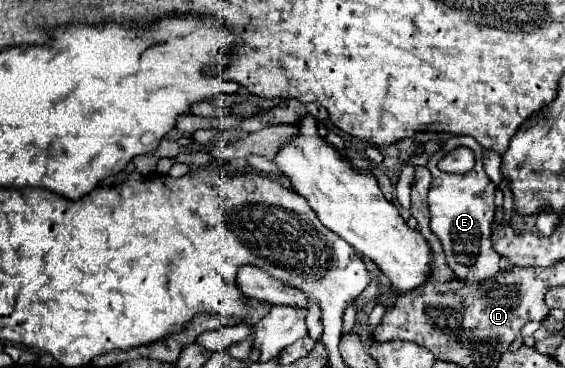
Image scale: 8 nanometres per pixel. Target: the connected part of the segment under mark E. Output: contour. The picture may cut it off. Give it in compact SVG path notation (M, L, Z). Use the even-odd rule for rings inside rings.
M446 137L440 141L440 149L428 159L426 165L432 173L432 185L428 191L428 205L430 205L430 231L440 239L446 261L456 273L458 281L466 283L482 283L490 277L494 277L500 271L500 255L492 249L492 219L494 219L494 191L496 185L486 177L482 169L482 147L472 137ZM456 147L468 147L474 151L476 165L466 175L456 173L444 173L440 171L438 159L440 153L454 151Z

